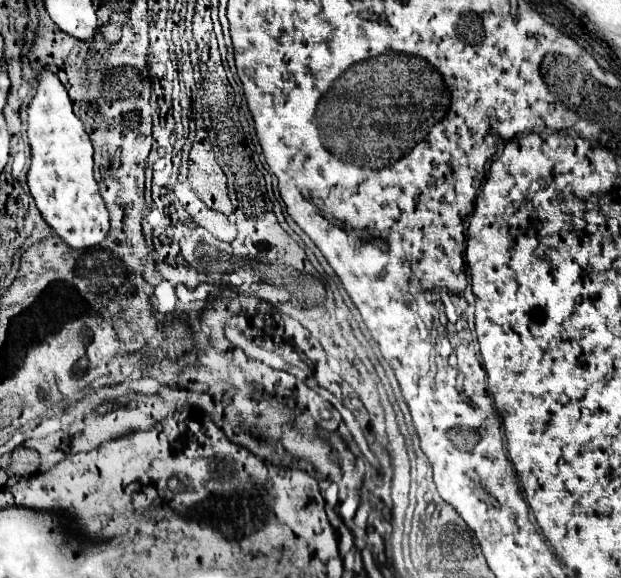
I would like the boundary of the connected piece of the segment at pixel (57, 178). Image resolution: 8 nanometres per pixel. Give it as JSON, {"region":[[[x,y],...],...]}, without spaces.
{"region":[[[44,68],[38,88],[28,104],[28,140],[32,164],[26,174],[30,194],[54,232],[72,248],[90,248],[110,230],[108,210],[100,198],[92,172],[92,142],[72,112],[72,102],[58,76]]]}

